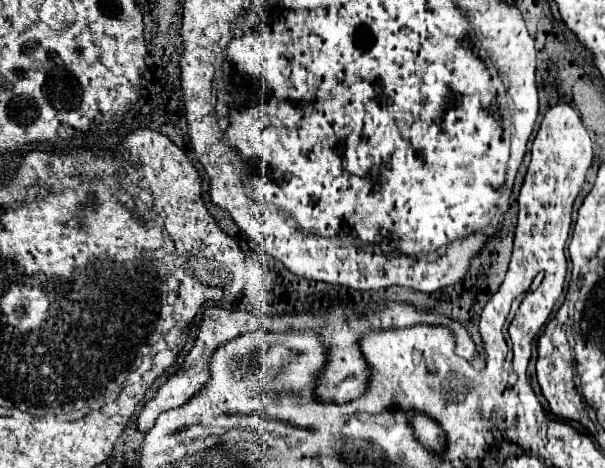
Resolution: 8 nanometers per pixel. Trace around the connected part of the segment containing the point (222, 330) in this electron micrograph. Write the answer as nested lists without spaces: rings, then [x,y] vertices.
[[[209,307],[209,309],[205,309],[205,313],[203,313],[203,323],[201,323],[201,327],[199,327],[199,335],[197,335],[197,339],[195,339],[195,345],[193,345],[193,349],[189,351],[189,355],[187,355],[183,367],[181,367],[179,371],[175,371],[175,373],[167,379],[167,383],[157,391],[157,395],[155,395],[149,403],[143,405],[143,411],[139,413],[139,419],[137,419],[139,431],[141,431],[141,433],[147,433],[147,431],[155,425],[157,417],[159,417],[163,411],[181,407],[181,405],[185,405],[189,399],[193,399],[195,395],[201,393],[201,389],[205,387],[205,383],[207,383],[209,377],[211,377],[209,367],[211,367],[211,357],[213,357],[213,353],[217,351],[217,347],[225,345],[227,341],[231,341],[231,339],[235,339],[235,337],[239,337],[239,335],[243,335],[243,333],[251,333],[251,331],[273,331],[273,329],[285,331],[285,329],[287,329],[287,317],[259,317],[259,315],[251,313],[251,311],[249,311],[249,313],[247,313],[247,311],[227,311],[227,309],[223,309],[223,307]]]

